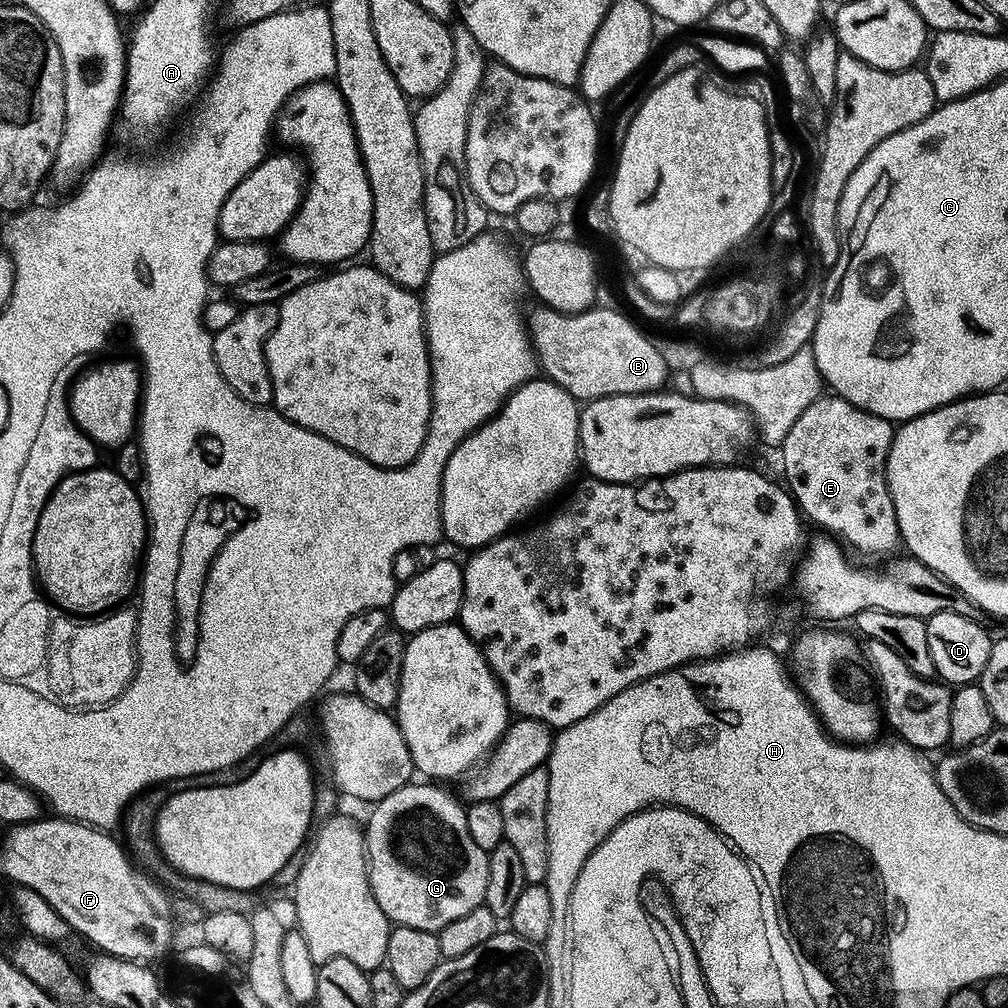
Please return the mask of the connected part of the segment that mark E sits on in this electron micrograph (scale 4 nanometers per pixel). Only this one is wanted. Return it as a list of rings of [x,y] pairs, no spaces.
[[[824,394],[802,411],[786,434],[782,445],[784,452],[782,480],[800,512],[808,520],[812,519],[818,527],[825,528],[828,531],[825,533],[831,534],[841,545],[849,549],[857,548],[868,556],[884,556],[898,547],[895,539],[880,540],[880,528],[890,530],[896,528],[894,502],[890,498],[886,478],[886,462],[893,435],[893,421],[870,414],[846,402],[841,396]]]

